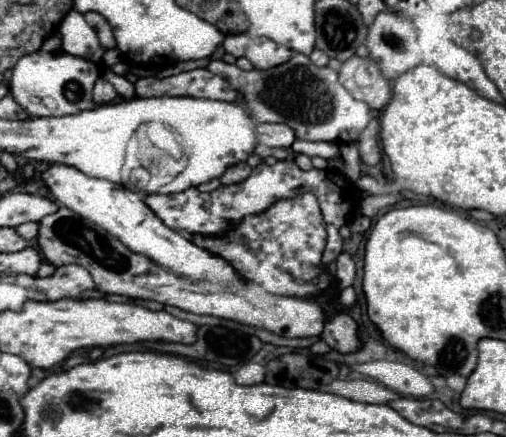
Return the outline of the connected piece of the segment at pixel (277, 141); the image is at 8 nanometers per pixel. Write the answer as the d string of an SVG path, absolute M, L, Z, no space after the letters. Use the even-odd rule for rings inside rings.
M258 123L256 125L256 141L266 147L290 147L296 141L296 135L290 127Z

